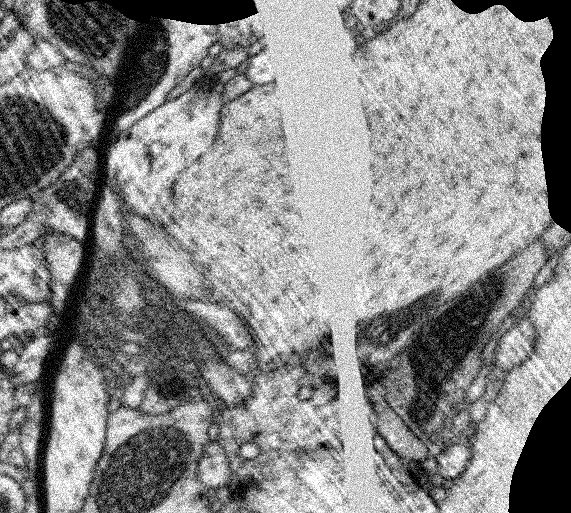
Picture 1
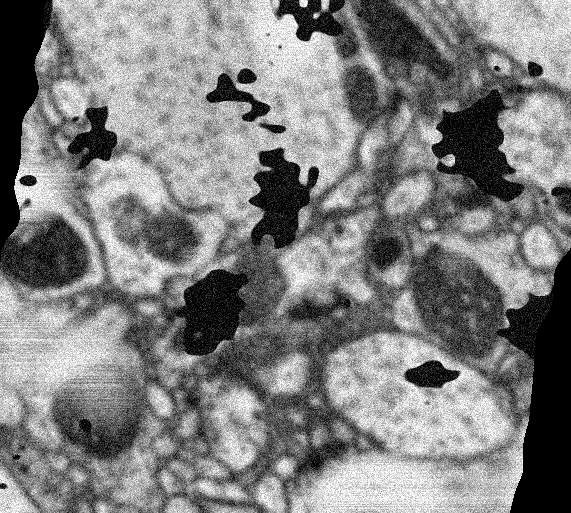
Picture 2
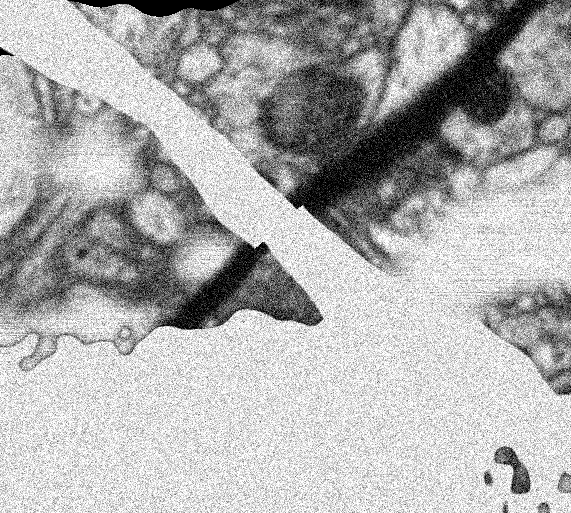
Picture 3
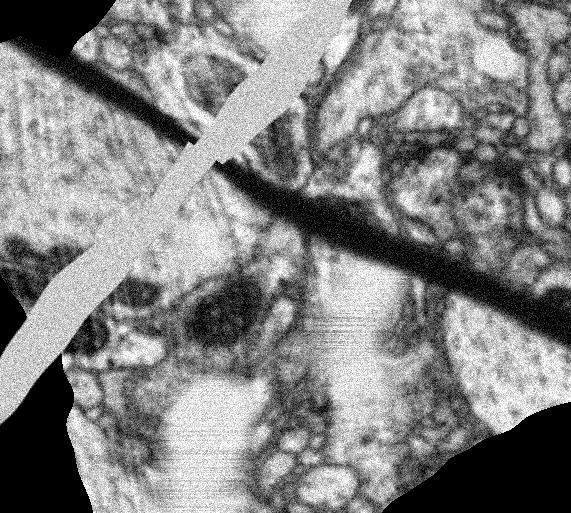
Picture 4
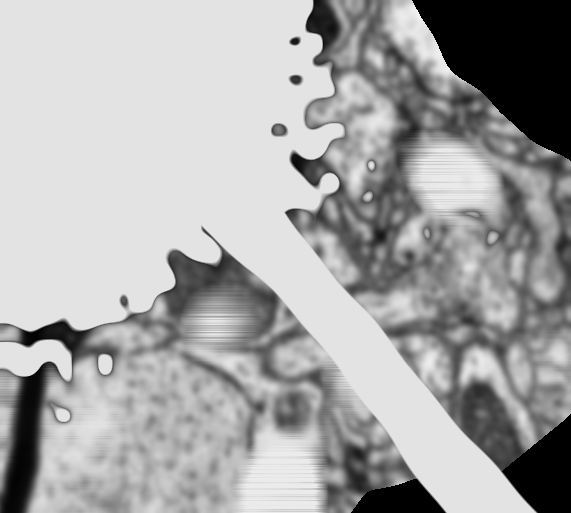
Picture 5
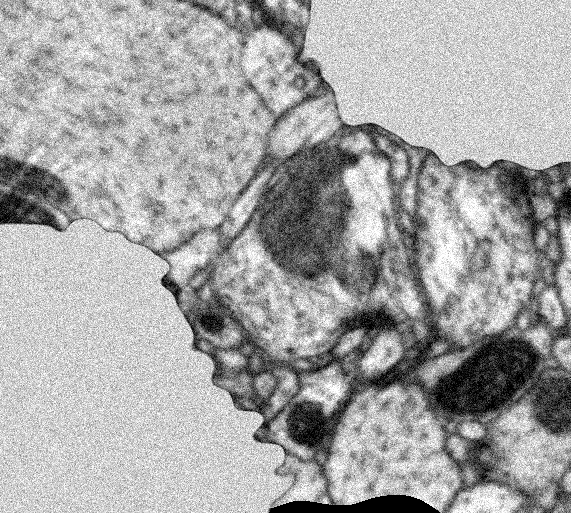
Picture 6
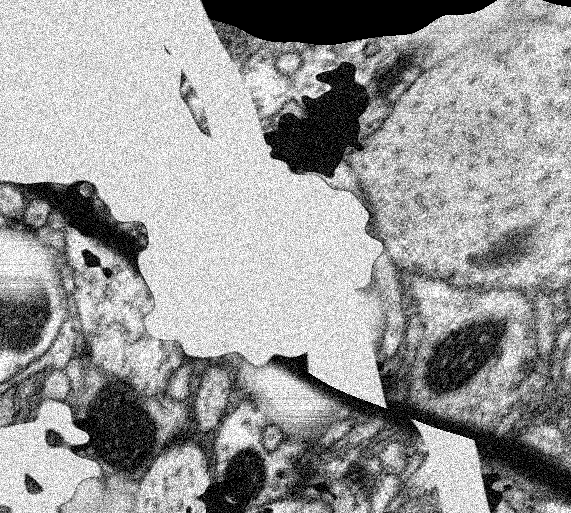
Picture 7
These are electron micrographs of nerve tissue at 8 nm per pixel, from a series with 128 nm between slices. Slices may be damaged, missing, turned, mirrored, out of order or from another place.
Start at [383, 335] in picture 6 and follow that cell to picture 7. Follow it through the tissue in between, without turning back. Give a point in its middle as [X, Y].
[213, 393]

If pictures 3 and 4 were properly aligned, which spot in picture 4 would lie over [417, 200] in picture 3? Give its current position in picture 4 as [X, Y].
[473, 233]

